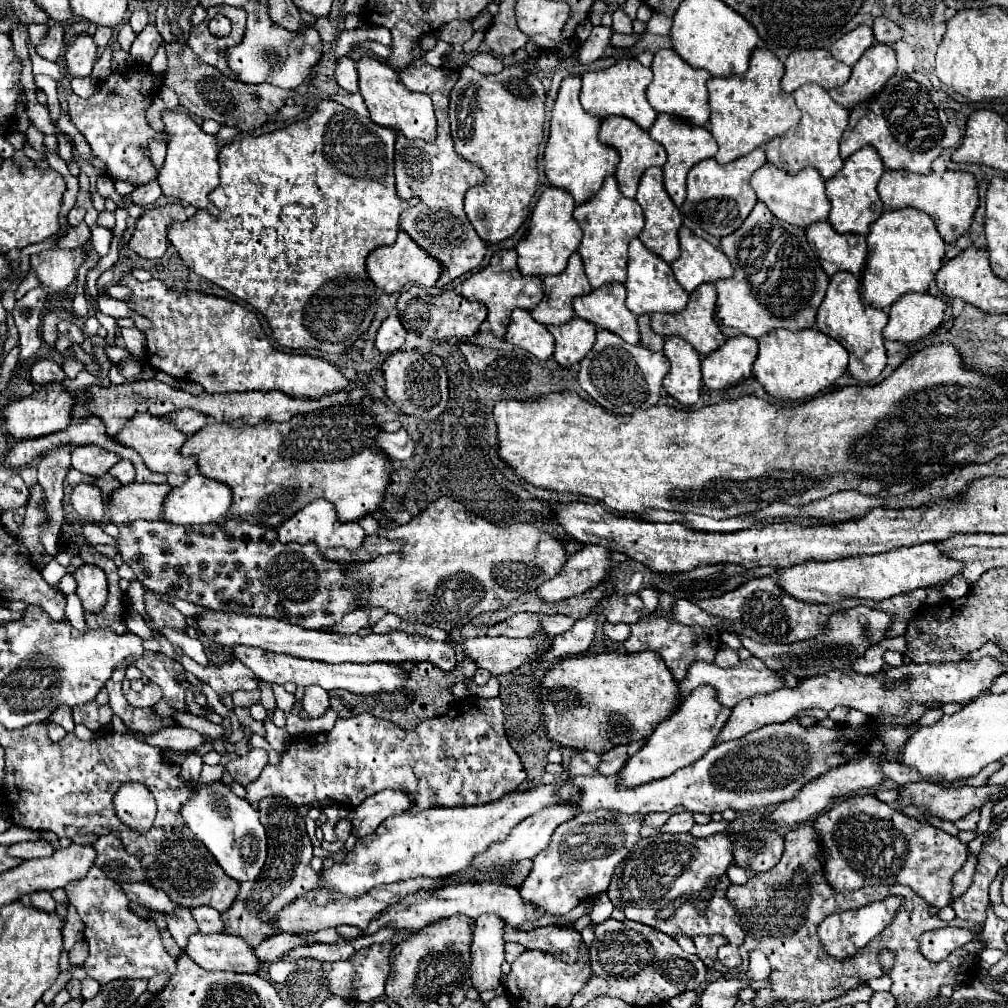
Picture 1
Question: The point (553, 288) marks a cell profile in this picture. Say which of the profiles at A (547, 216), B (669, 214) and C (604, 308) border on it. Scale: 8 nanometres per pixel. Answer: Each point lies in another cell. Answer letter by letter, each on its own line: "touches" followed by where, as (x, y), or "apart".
A: touches (564, 269)
B: apart
C: touches (575, 299)

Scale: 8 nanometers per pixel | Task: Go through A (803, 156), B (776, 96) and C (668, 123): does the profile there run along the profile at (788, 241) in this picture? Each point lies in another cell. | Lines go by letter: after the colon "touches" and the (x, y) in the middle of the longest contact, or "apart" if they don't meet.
A: apart
B: apart
C: apart

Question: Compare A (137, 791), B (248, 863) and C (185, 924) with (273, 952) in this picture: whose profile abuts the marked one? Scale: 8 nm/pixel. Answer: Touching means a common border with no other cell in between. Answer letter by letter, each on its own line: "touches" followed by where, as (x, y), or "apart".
A: apart
B: apart
C: apart

